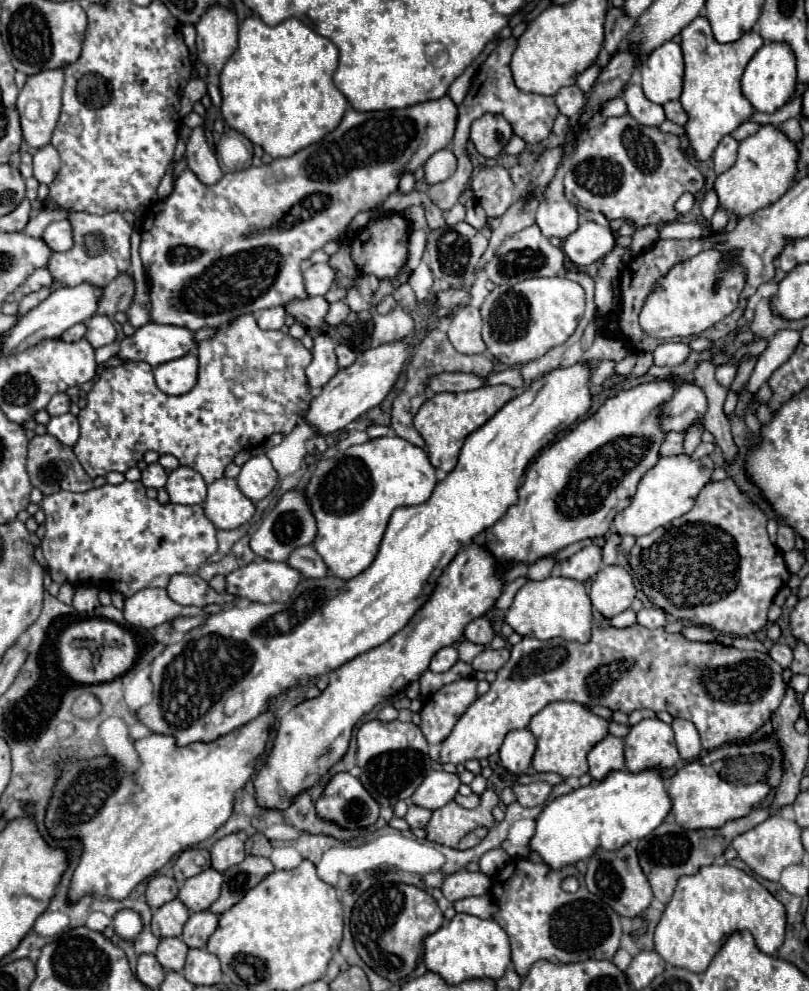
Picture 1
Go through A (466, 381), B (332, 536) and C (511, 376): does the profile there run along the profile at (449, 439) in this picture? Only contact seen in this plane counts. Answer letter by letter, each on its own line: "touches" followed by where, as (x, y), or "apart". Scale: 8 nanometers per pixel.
A: touches (460, 391)
B: touches (429, 458)
C: touches (504, 384)

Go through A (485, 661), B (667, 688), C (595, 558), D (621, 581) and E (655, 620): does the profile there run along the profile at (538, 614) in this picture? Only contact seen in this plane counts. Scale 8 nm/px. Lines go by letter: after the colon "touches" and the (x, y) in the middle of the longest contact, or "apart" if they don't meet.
A: apart
B: touches (562, 637)
C: touches (571, 578)
D: touches (590, 599)
E: apart

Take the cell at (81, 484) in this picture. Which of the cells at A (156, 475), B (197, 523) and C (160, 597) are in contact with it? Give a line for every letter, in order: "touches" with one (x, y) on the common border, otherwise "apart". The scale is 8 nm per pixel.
A: apart
B: touches (69, 490)
C: apart

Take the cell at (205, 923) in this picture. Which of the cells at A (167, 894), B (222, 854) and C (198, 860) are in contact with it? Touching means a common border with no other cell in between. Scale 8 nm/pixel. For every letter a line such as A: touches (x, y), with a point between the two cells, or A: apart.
A: apart
B: apart
C: apart

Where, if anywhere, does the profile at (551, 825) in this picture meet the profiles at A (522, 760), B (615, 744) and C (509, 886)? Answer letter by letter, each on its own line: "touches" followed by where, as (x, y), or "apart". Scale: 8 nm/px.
A: apart
B: touches (610, 772)
C: touches (559, 868)

